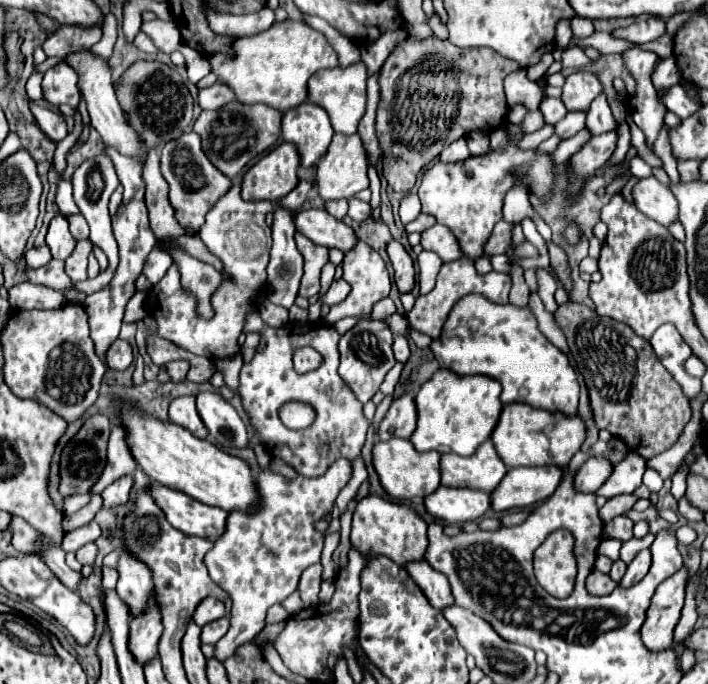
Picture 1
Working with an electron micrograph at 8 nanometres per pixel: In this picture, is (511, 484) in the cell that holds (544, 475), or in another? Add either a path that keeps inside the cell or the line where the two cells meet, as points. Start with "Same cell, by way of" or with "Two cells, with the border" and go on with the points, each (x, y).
Same cell, by way of (520, 481)

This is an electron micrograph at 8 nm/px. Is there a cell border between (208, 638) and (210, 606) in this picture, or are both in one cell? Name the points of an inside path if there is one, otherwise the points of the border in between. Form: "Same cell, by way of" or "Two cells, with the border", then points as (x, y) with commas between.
Two cells, with the border (202, 627), (206, 626), (209, 622), (218, 620), (219, 618), (224, 618), (226, 615)

